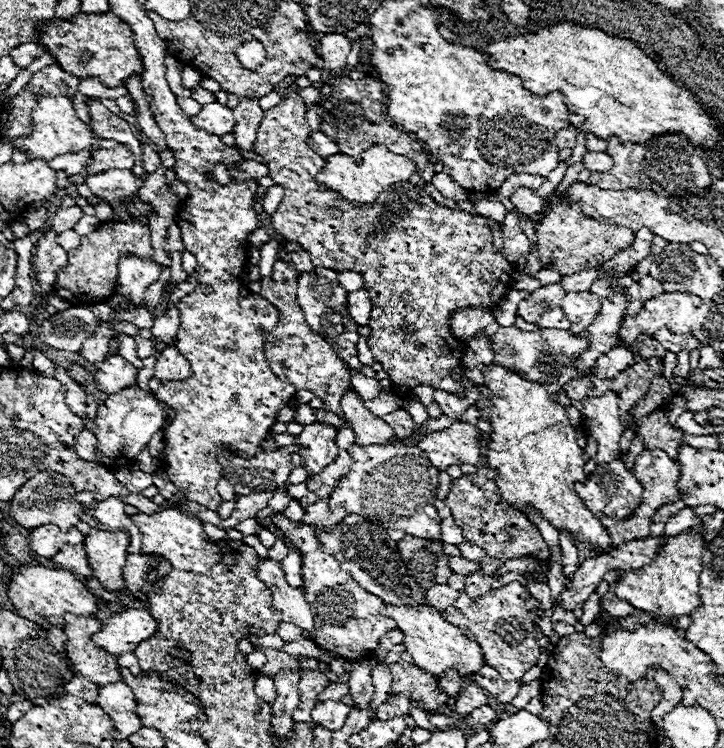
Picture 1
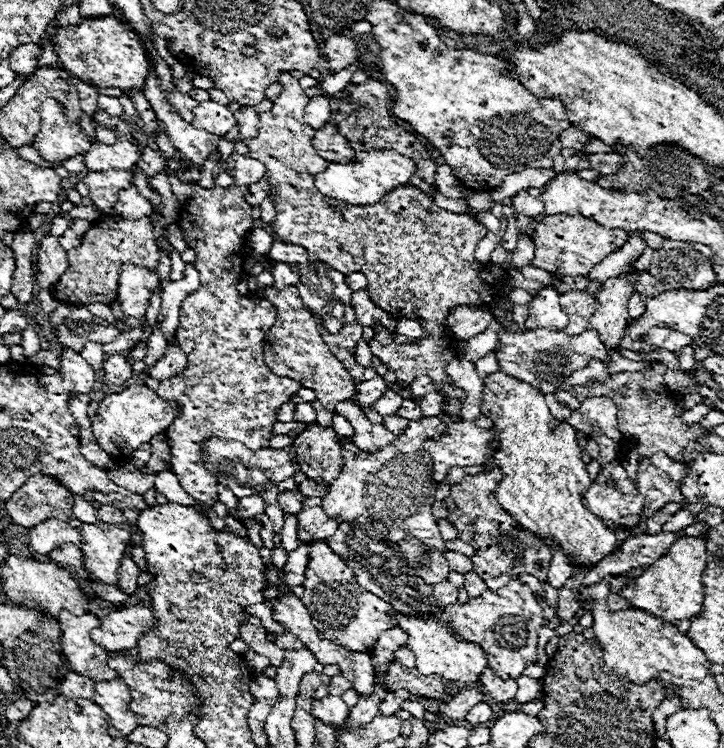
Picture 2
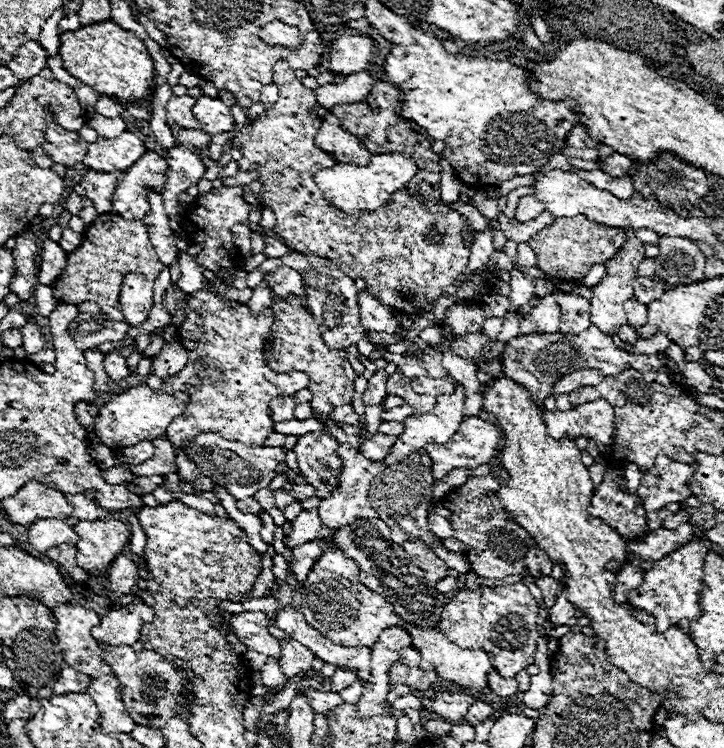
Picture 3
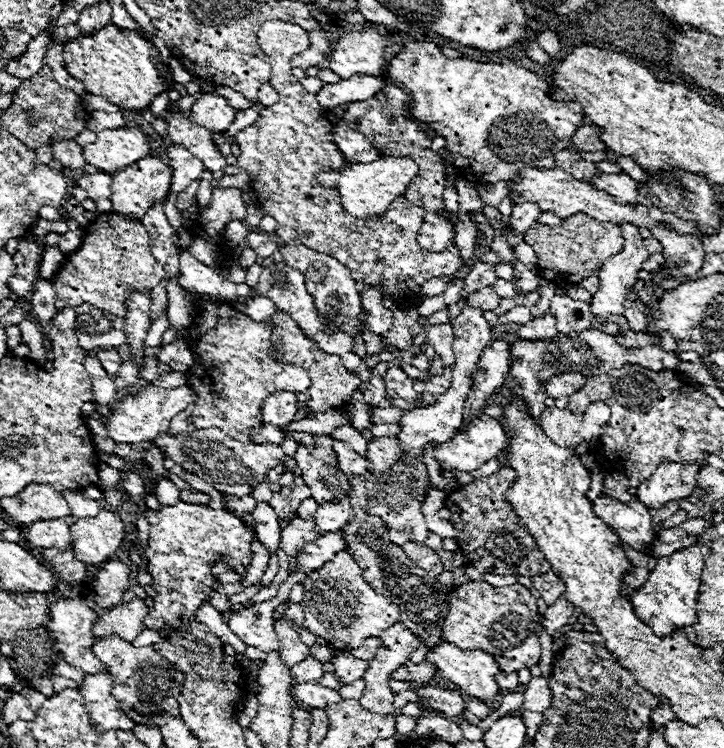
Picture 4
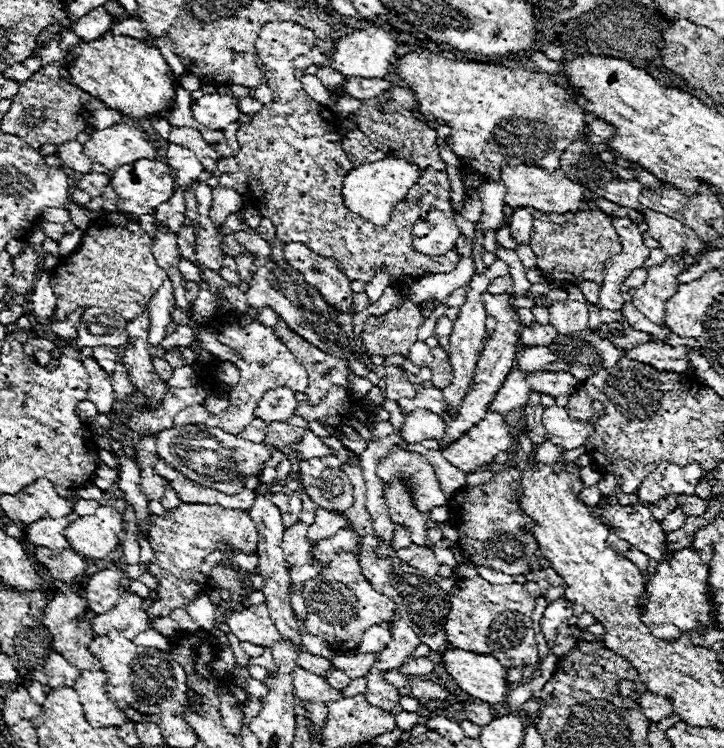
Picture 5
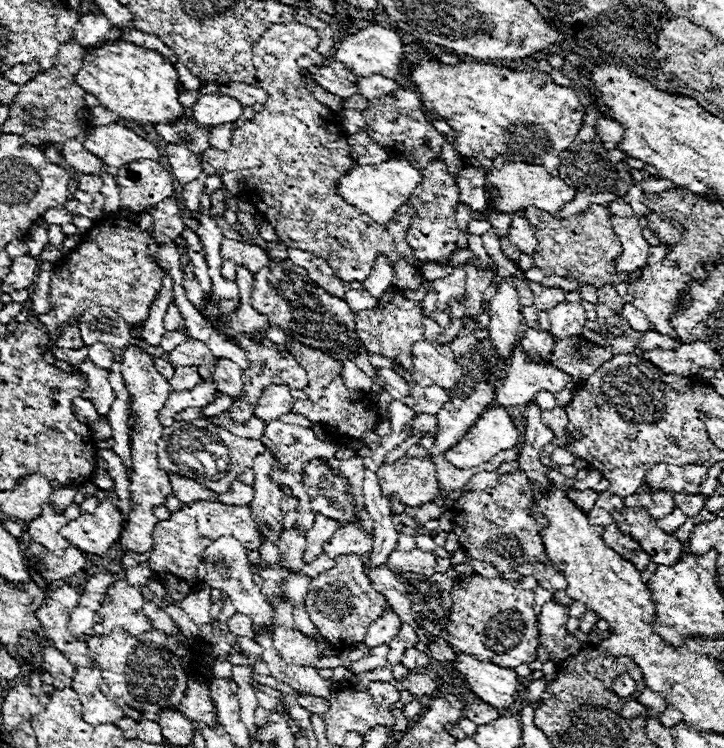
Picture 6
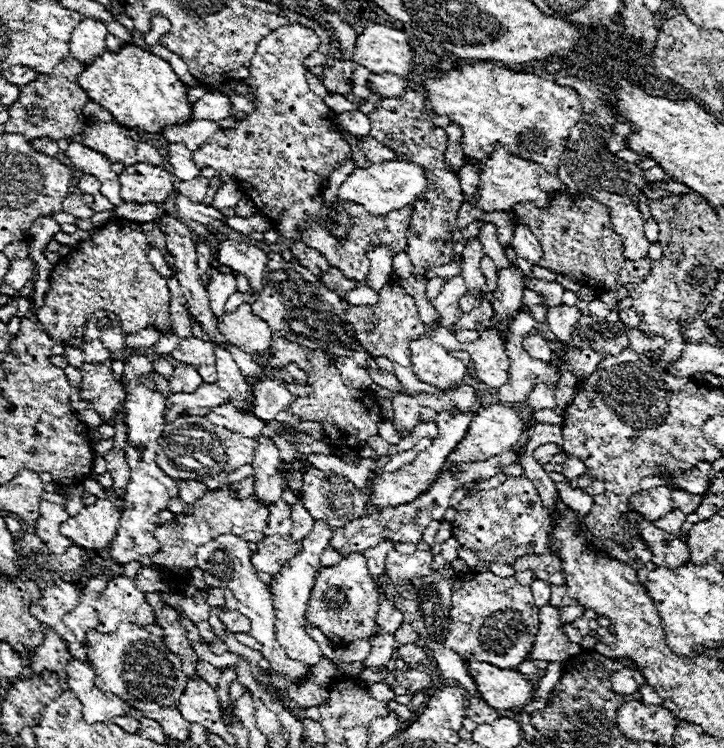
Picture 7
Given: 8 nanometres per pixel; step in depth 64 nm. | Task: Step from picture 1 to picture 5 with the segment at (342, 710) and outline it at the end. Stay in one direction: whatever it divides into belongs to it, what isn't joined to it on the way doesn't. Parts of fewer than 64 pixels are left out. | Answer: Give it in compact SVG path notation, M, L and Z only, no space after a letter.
M294 668L292 686L294 696L298 696L300 700L316 700L316 702L340 700L340 690L332 688L324 676L316 676L314 672L304 668Z

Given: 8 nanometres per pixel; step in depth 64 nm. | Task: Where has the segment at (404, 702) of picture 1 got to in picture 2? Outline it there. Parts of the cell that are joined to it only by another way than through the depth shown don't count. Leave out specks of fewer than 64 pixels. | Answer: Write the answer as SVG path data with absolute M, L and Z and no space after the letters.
M388 692L386 700L380 704L380 714L392 716L392 714L396 714L396 710L400 710L400 704L402 704L402 698L394 696L394 692Z

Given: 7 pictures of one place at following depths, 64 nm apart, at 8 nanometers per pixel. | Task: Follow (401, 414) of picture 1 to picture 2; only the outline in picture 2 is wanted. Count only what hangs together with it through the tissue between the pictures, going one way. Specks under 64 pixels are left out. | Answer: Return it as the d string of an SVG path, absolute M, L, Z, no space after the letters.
M384 416L384 428L388 428L394 436L400 436L408 428L408 420L400 416Z

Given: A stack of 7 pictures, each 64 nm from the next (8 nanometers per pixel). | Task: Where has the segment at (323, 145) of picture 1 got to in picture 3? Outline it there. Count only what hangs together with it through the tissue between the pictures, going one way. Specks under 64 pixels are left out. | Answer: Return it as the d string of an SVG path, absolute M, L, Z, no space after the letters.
M330 112L324 116L324 124L316 136L316 144L322 150L332 152L338 162L368 164L368 160L372 158L372 154L366 150L366 146L360 142L360 138L342 130L340 120Z

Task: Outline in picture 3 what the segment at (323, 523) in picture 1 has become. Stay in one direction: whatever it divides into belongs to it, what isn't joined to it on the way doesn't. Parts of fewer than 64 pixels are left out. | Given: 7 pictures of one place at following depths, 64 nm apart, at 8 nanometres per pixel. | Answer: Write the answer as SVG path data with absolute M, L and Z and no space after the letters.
M302 510L294 520L292 520L292 530L288 536L284 536L284 546L294 550L296 546L316 540L316 538L326 538L330 536L332 530L324 528L318 518L318 510Z

